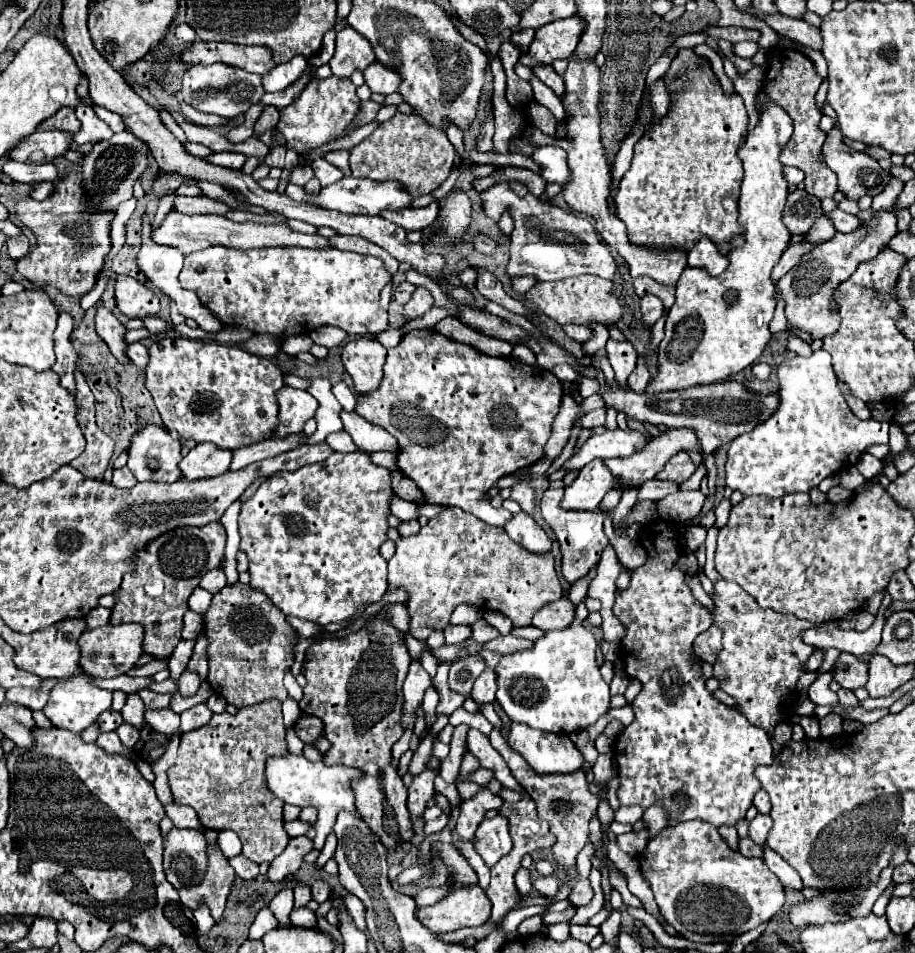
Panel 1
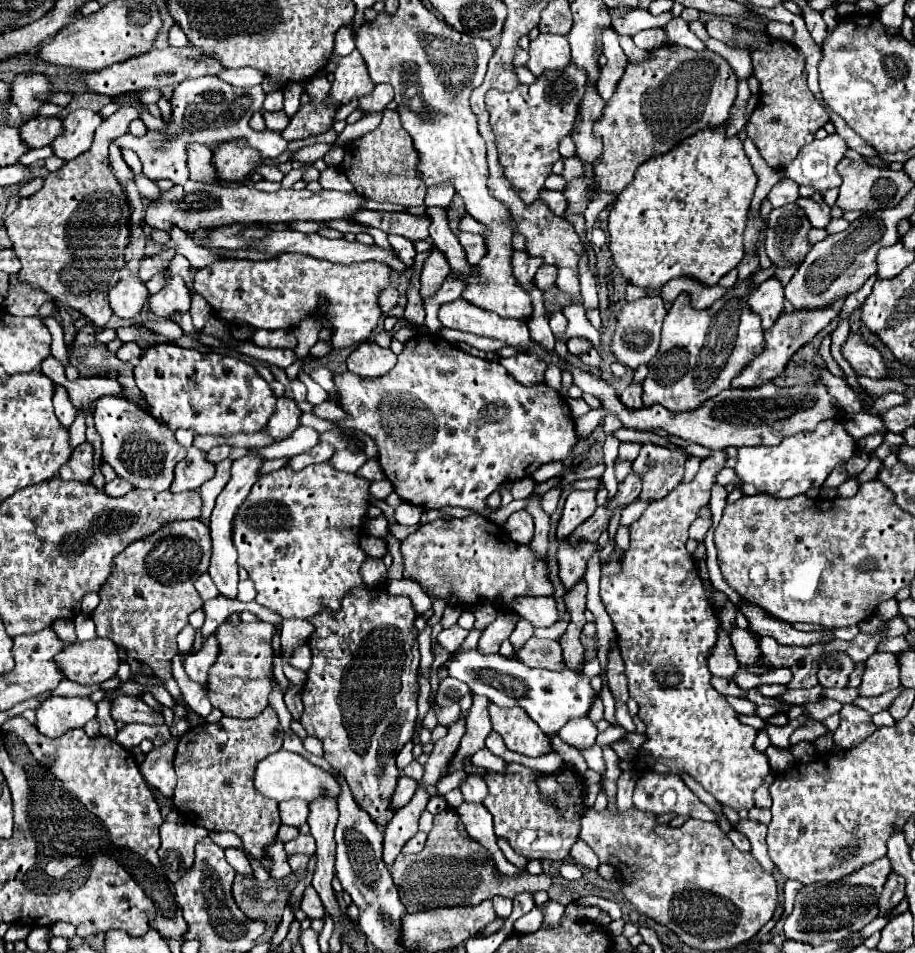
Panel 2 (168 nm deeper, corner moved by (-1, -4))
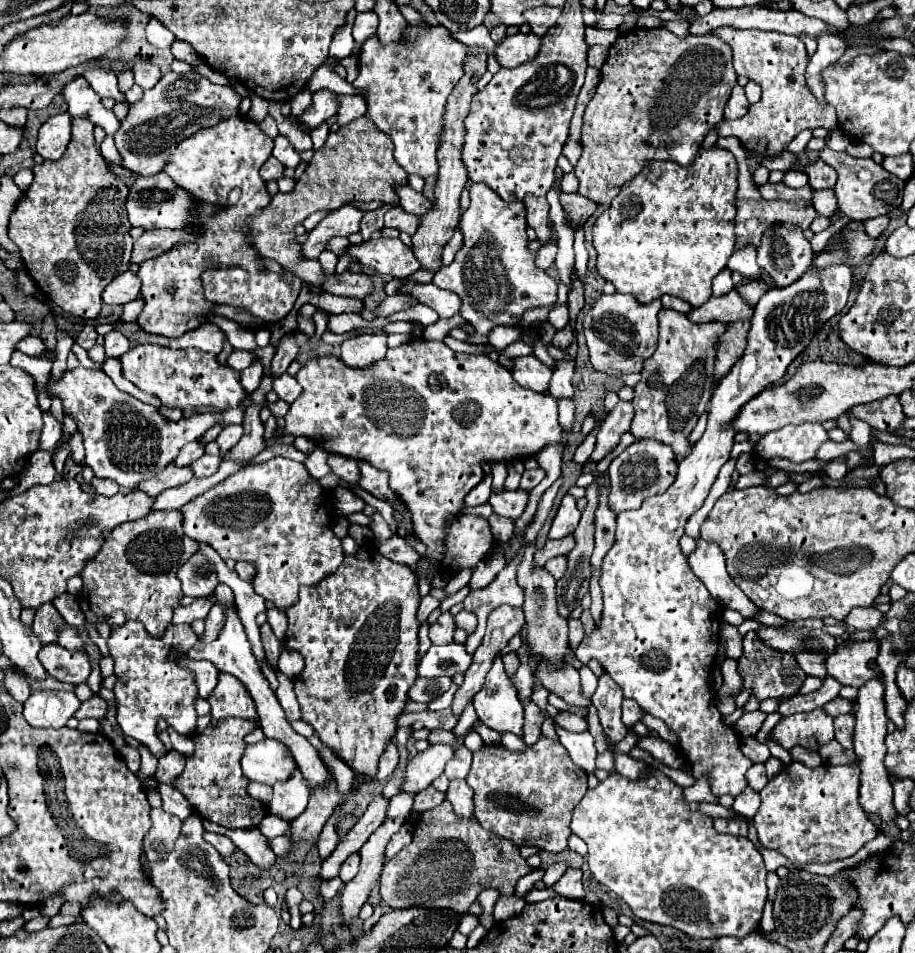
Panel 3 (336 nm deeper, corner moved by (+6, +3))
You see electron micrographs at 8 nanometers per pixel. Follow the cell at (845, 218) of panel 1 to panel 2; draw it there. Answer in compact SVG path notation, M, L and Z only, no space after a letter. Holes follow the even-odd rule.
M799 197L795 203L805 211L807 219L813 227L825 229L827 223L831 221L831 215L829 215L831 207L825 201L813 201L811 197Z

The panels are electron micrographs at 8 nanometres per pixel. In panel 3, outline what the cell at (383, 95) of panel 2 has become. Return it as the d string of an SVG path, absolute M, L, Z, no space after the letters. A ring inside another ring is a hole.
M360 94L340 96L340 108L338 108L338 124L340 126L346 126L348 122L352 122L364 114L366 114L366 100L362 100Z

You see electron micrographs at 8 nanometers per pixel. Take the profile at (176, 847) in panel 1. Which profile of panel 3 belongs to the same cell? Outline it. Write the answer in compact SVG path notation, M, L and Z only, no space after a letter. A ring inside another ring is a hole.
M152 808L150 818L152 818L152 828L144 838L144 854L148 862L154 864L158 860L164 860L174 850L182 822L176 816L166 814L162 808Z

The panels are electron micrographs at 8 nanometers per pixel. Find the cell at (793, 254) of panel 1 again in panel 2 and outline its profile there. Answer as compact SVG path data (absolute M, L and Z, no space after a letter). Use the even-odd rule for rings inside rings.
M773 277L757 287L753 295L749 295L749 309L761 317L763 329L769 329L777 321L777 315L783 311L783 299L783 287Z

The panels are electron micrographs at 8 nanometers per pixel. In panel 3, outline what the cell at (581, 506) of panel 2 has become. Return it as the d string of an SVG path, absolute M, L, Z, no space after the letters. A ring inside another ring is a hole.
M566 492L566 496L562 498L562 504L552 520L548 538L564 538L566 534L574 532L574 528L578 526L578 520L580 520L580 510L576 508L576 498Z

